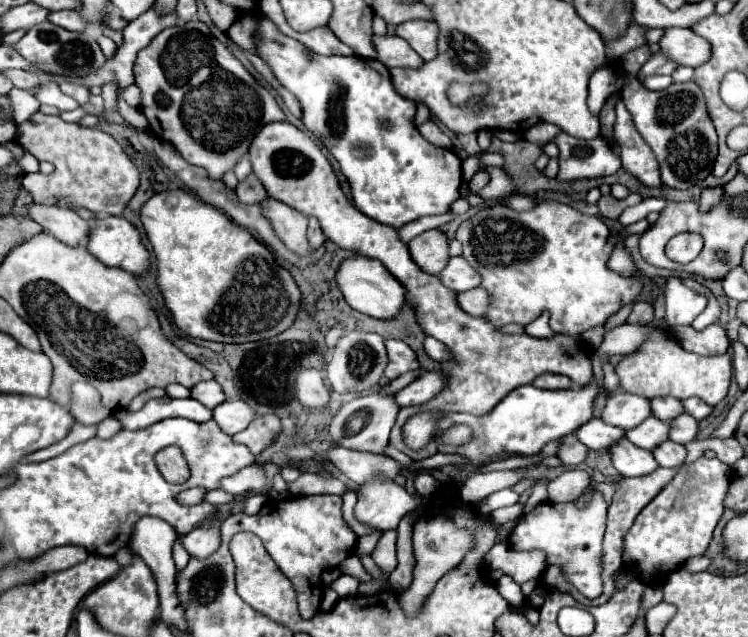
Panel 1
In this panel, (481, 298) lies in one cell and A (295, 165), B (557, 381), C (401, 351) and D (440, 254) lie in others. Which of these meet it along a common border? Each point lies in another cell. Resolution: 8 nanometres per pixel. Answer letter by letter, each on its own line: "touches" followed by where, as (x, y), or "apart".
A: touches (464, 310)
B: apart
C: apart
D: apart

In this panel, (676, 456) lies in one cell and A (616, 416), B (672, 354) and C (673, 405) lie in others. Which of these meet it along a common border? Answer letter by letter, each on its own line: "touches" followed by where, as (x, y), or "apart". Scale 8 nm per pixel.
A: apart
B: apart
C: apart

